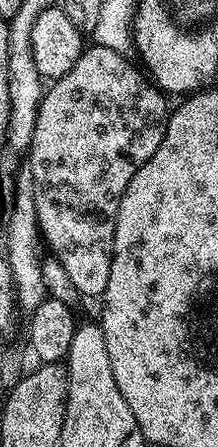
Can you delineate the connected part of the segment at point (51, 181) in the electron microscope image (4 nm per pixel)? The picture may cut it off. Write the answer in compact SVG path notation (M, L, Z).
M94 45L88 46L83 50L77 57L73 69L69 69L69 73L65 73L60 79L54 80L44 90L43 100L37 113L37 125L33 129L33 137L31 138L29 148L29 162L33 169L34 192L36 194L38 234L41 236L42 242L43 239L47 242L47 247L51 250L48 252L57 261L61 261L66 275L73 280L73 285L77 285L79 294L83 297L87 297L87 295L102 297L105 293L105 285L109 285L111 250L115 240L115 222L117 221L117 209L121 205L121 197L125 193L129 181L133 181L133 173L137 173L137 169L141 169L141 165L145 165L145 161L149 161L149 157L153 157L153 153L157 153L157 149L161 145L161 137L165 137L165 129L167 128L167 116L169 114L169 106L167 107L167 102L169 102L168 96L160 91L138 66L135 68L127 58L128 56L124 52Z

